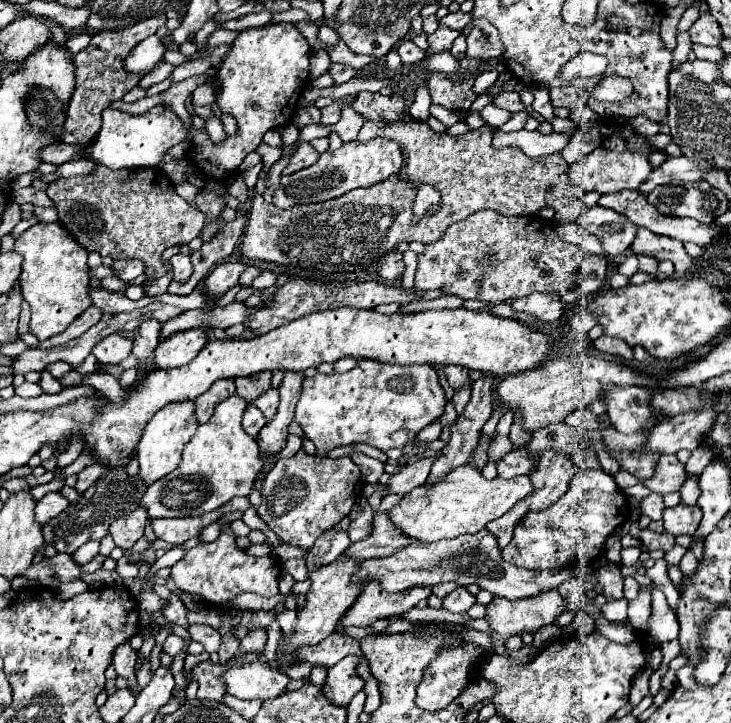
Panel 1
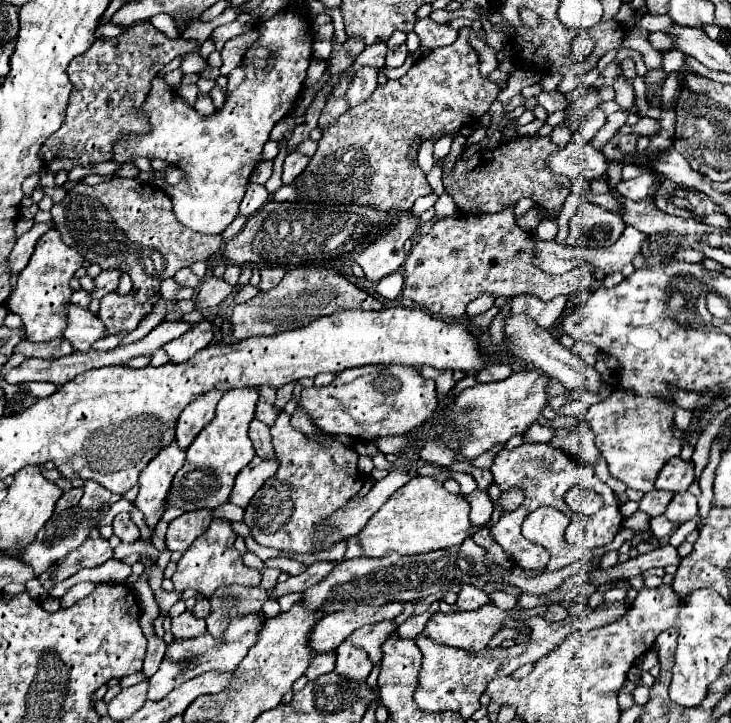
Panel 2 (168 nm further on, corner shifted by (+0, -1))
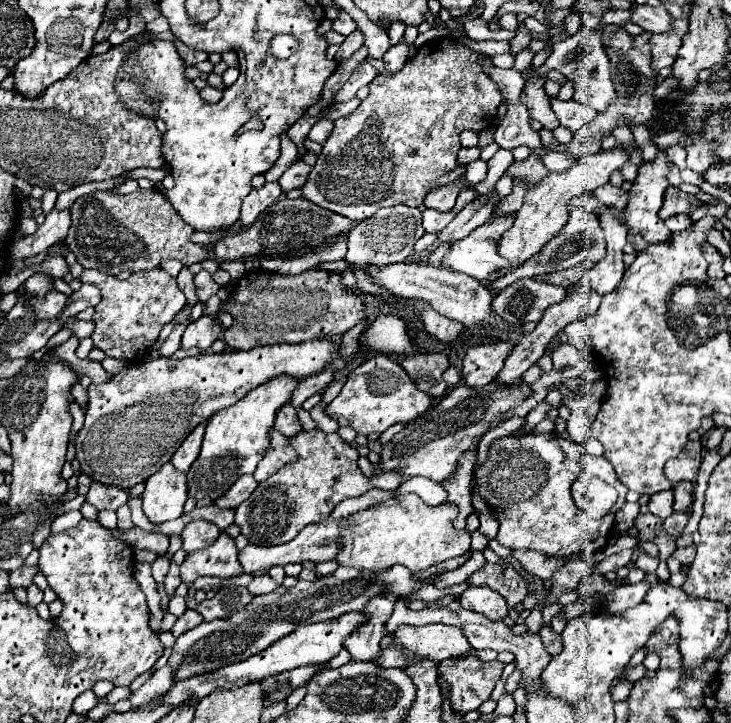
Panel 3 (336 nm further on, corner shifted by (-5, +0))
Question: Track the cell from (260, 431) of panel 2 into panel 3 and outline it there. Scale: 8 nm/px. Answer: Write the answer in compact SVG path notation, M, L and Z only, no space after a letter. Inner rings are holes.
M272 429L270 431L270 449L266 451L266 457L258 463L256 471L254 471L254 479L266 481L270 475L274 475L282 465L286 465L288 461L296 459L296 451L290 447L288 437L282 435L280 431Z

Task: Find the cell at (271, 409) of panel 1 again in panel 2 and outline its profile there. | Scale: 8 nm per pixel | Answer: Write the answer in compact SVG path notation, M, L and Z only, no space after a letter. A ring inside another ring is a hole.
M285 384L285 386L277 388L277 408L279 408L279 410L283 410L283 406L291 400L293 388L295 388L295 384Z

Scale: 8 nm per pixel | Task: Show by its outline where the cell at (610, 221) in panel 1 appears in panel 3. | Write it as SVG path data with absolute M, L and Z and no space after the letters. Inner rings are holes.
M578 207L578 209L572 209L570 211L570 217L568 217L568 223L560 229L560 233L556 237L552 237L542 249L538 255L534 255L532 259L528 259L524 265L500 275L498 279L490 281L490 291L492 293L500 293L502 289L506 289L510 283L518 281L518 279L524 279L524 277L532 277L532 275L538 275L538 273L550 273L550 271L562 271L562 269L568 269L568 267L574 267L576 263L580 261L586 261L586 259L592 259L592 261L600 261L602 257L606 255L606 239L604 239L604 233L602 233L602 225L600 225L600 219L594 211L588 211L584 207Z

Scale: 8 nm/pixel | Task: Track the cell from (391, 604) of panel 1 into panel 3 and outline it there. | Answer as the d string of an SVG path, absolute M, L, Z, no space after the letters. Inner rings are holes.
M346 613L346 615L330 619L330 621L318 621L314 625L304 625L302 629L296 629L294 633L282 637L282 641L278 641L278 645L270 645L270 649L266 649L266 653L258 653L258 655L254 655L254 657L250 657L246 661L240 661L236 665L228 665L228 667L216 669L212 673L204 673L204 675L190 677L190 679L174 683L170 693L166 695L166 701L170 701L172 705L178 705L178 703L186 701L192 695L202 699L202 697L210 695L212 691L216 691L220 687L222 689L236 689L236 687L242 687L242 685L252 683L252 681L260 681L260 679L276 675L276 673L296 669L300 665L324 663L324 661L336 657L336 653L340 653L342 643L346 641L346 637L350 637L364 621L368 621L366 613Z

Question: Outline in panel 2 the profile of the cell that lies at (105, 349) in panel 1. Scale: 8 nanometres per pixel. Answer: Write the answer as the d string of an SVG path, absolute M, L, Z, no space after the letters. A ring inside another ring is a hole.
M69 304L65 316L67 328L63 330L63 338L67 338L75 350L89 350L95 340L105 336L105 326L101 326L101 320L89 310Z

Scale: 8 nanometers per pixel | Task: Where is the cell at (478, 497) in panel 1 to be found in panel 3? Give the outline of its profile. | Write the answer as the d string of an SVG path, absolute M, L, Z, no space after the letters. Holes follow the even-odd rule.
M414 493L392 497L350 517L354 527L342 531L344 549L338 553L336 561L340 565L354 565L372 573L390 569L396 563L412 569L414 573L424 571L446 559L464 555L470 549L470 531L456 529L456 517L458 507L450 503L430 507L422 503L422 499L418 499Z

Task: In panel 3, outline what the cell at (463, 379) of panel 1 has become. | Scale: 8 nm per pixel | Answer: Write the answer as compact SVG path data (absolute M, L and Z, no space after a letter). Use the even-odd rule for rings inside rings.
M428 351L416 357L398 357L398 363L404 367L404 371L410 375L420 391L430 393L432 397L442 397L448 391L442 375L450 367L450 363L444 355Z

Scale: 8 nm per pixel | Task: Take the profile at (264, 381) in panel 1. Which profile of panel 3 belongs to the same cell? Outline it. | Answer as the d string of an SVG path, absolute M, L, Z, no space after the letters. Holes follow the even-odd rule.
M292 403L290 405L282 405L282 409L278 409L278 417L274 419L274 429L284 433L286 437L292 437L302 429Z

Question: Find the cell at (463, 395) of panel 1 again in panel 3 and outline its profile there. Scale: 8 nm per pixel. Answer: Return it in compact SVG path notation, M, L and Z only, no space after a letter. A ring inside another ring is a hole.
M508 341L486 343L478 347L470 347L462 361L462 377L468 387L488 385L494 375L502 369L504 359L510 355L514 345Z

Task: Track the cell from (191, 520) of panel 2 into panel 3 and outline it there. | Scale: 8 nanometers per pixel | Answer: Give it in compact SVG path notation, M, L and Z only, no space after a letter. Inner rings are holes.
M202 519L190 521L182 531L182 549L186 553L204 549L218 537L218 533L220 533L220 529L210 521L202 521Z

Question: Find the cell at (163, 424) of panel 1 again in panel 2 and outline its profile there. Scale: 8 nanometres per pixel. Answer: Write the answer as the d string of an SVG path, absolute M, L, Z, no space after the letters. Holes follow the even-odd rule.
M173 444L161 450L161 454L157 454L157 458L153 458L149 466L145 466L145 470L141 472L135 506L145 514L145 522L149 528L155 528L155 524L161 520L173 476L183 464L185 452L179 450L177 444Z

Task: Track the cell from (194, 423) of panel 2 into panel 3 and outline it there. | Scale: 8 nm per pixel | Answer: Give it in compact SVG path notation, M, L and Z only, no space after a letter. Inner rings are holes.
M202 421L200 425L196 425L194 433L190 433L190 437L186 437L186 441L184 441L184 443L180 445L180 449L174 453L172 465L174 465L178 471L188 471L190 465L196 461L196 457L198 457L198 453L200 453L204 429L206 429L206 421Z

